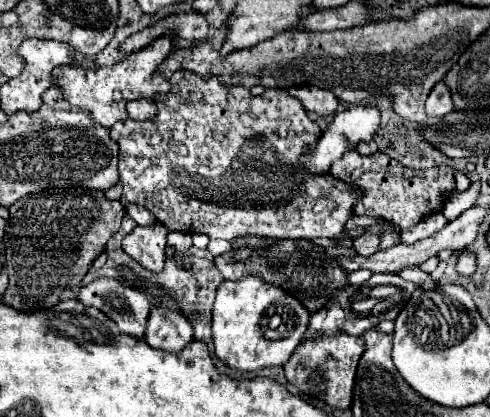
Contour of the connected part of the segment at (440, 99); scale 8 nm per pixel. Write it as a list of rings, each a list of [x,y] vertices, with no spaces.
[[[440,80],[432,92],[428,94],[428,100],[426,100],[426,112],[428,116],[434,116],[434,118],[440,118],[440,116],[446,116],[448,112],[454,110],[454,104],[452,104],[452,98],[450,98],[450,90],[446,86],[444,80]]]

